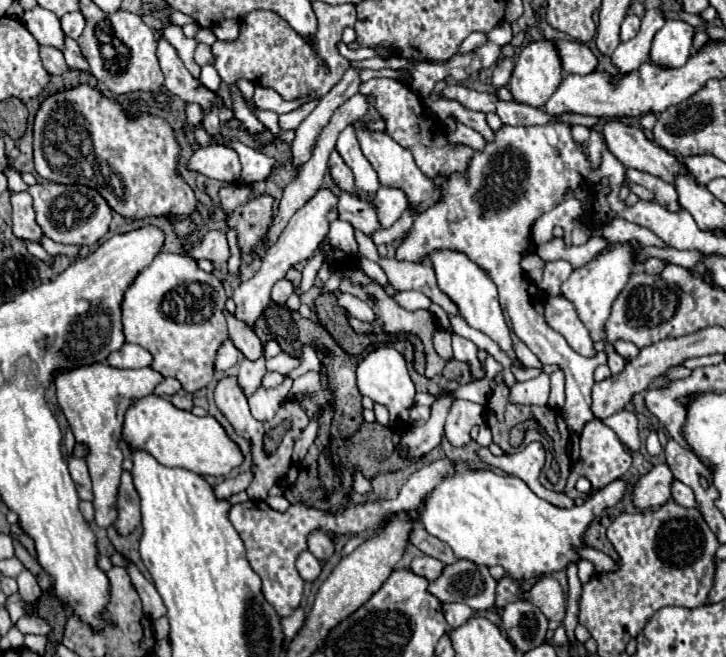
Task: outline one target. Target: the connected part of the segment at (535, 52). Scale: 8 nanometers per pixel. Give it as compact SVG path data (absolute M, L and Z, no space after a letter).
M534 40L528 42L514 66L512 78L510 78L510 92L514 96L514 100L522 102L522 104L530 104L530 106L544 106L544 102L552 96L552 92L558 88L558 84L562 82L562 64L560 64L560 52L556 52L556 44L554 40Z

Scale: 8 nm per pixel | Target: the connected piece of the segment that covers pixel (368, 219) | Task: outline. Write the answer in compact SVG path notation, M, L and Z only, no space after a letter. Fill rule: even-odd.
M348 192L340 194L338 214L340 214L340 220L348 220L354 228L362 230L366 236L372 236L380 230L380 220L376 212L366 202L358 200Z

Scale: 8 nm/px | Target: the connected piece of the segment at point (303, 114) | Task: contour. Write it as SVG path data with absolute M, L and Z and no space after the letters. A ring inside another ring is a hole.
M319 99L304 104L302 107L286 114L279 115L278 123L282 130L295 130L300 123L313 111Z

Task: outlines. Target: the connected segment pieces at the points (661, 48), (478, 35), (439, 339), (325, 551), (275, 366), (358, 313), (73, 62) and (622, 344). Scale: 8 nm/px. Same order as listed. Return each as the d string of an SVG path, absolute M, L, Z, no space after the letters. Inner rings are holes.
M666 20L666 24L656 32L650 62L658 66L684 66L694 40L694 28L684 20Z
M472 32L462 44L460 44L460 48L458 48L458 54L468 54L468 52L474 52L476 48L480 48L482 44L484 44L484 40L486 40L486 36L482 34L482 32Z
M438 330L438 332L434 334L434 348L436 348L436 352L438 352L438 354L440 354L444 360L452 358L450 332L446 332L446 330Z
M312 532L312 534L308 536L308 550L310 550L320 562L326 562L328 558L334 556L334 540L328 538L328 534Z
M280 352L278 356L274 356L274 358L270 358L266 362L266 368L268 370L280 372L280 374L288 374L288 372L292 372L298 366L300 366L300 358L294 358L294 356L286 354L286 352Z
M336 292L336 296L338 296L338 304L342 304L356 320L360 320L360 322L374 322L376 320L376 314L370 310L370 306L364 304L362 300L358 300L356 296L342 294L342 292Z
M70 36L64 38L64 58L66 58L66 64L70 68L78 68L78 70L88 70L88 62L84 60L76 40L72 40Z
M616 340L616 350L620 356L624 356L626 360L638 356L638 348L632 344L632 342L626 342L626 340Z

